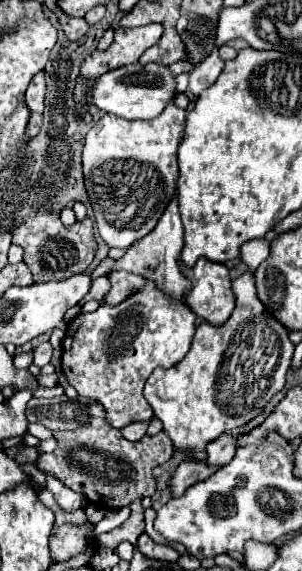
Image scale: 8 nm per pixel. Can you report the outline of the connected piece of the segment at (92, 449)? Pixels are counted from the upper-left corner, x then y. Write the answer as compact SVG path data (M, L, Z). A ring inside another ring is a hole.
M88 401L86 405L90 407L90 415L92 415L90 423L74 433L72 431L54 433L60 445L56 447L54 453L40 455L38 467L44 473L56 475L64 485L68 485L70 489L86 497L98 495L98 487L132 487L132 493L134 493L130 499L132 519L110 532L100 534L95 541L99 547L111 549L114 549L114 542L122 542L122 540L136 543L136 531L144 531L144 515L142 515L144 509L140 507L140 499L146 495L154 495L156 481L152 477L152 469L160 463L166 463L172 457L174 447L170 445L170 437L166 437L164 431L154 437L144 435L140 441L132 443L124 439L118 429L114 429L112 425L106 425L102 405L94 401ZM106 471L110 471L108 477L106 477Z

